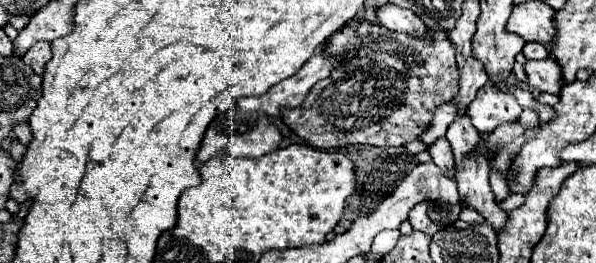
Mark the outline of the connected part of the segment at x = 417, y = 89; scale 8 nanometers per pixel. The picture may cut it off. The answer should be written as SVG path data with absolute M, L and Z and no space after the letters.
M358 17L358 23L350 21L350 23L346 23L340 31L336 31L336 33L326 41L326 47L322 47L322 53L324 53L326 57L336 57L336 53L348 53L348 55L346 55L346 59L344 59L338 67L332 69L330 77L318 81L318 83L308 91L308 95L306 95L304 101L302 101L302 105L290 107L290 109L282 107L282 111L280 111L282 121L290 127L290 131L296 133L300 139L304 139L308 145L312 145L312 147L316 147L316 149L336 149L336 147L344 147L344 145L352 145L352 143L358 143L358 145L374 145L374 147L400 147L400 145L404 145L404 143L408 143L408 141L418 139L418 135L428 127L428 123L430 123L430 119L432 119L432 115L434 115L434 109L436 109L438 105L442 105L442 103L448 103L448 101L458 93L458 67L456 67L456 59L454 59L454 45L450 43L448 35L442 35L442 31L436 31L436 41L428 43L428 41L424 41L424 39L414 39L414 35L402 35L402 33L398 33L398 31L390 31L390 29L386 29L386 27L382 27L382 25L370 25L370 21Z

